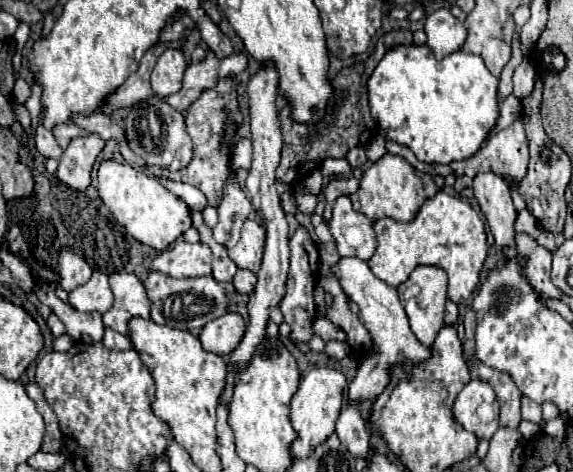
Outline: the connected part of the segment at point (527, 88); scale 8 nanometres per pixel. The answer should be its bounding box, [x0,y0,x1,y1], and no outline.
[512,64,534,100]

